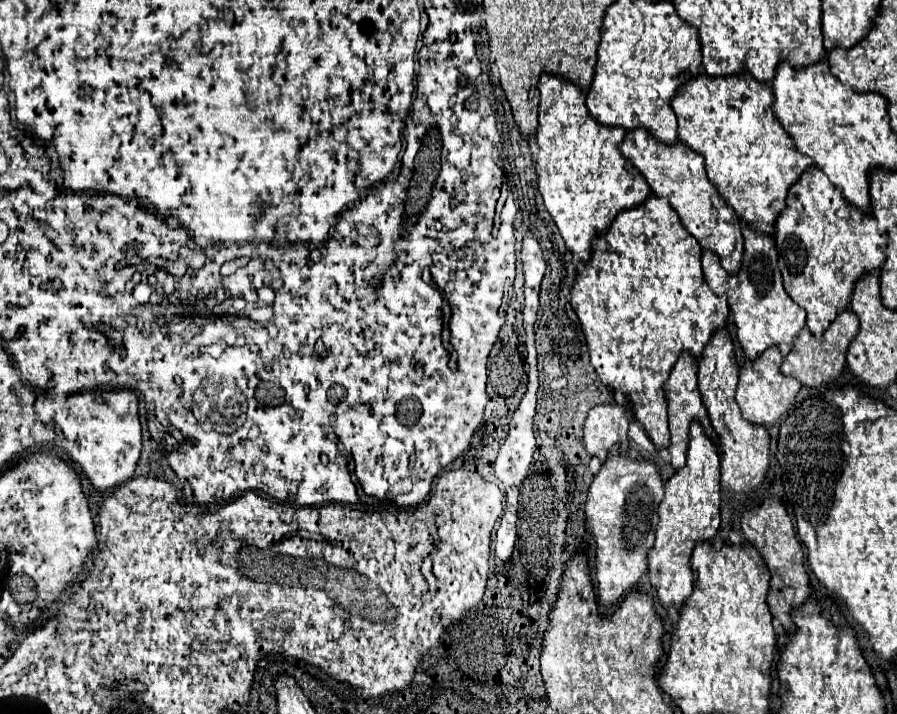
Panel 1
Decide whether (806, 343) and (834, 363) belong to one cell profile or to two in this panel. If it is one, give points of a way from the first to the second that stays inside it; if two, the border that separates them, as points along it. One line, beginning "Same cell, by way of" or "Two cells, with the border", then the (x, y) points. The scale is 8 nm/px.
Same cell, by way of (820, 351)

